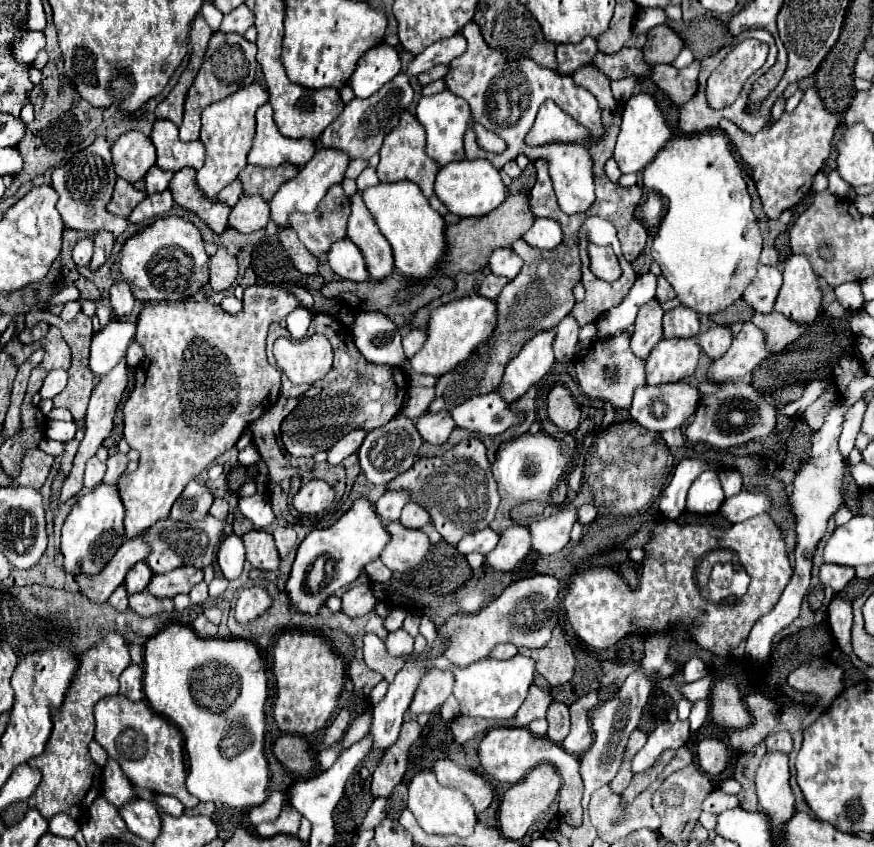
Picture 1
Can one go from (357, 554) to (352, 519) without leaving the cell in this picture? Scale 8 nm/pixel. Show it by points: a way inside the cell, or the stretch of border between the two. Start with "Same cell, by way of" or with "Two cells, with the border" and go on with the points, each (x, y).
Same cell, by way of (352, 537)

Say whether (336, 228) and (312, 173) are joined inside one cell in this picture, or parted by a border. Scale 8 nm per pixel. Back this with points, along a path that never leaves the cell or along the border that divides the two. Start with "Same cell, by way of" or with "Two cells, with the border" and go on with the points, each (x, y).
Two cells, with the border (288, 226), (289, 218), (294, 213), (313, 213), (320, 204), (320, 201), (326, 196), (328, 189), (332, 185), (341, 184)

